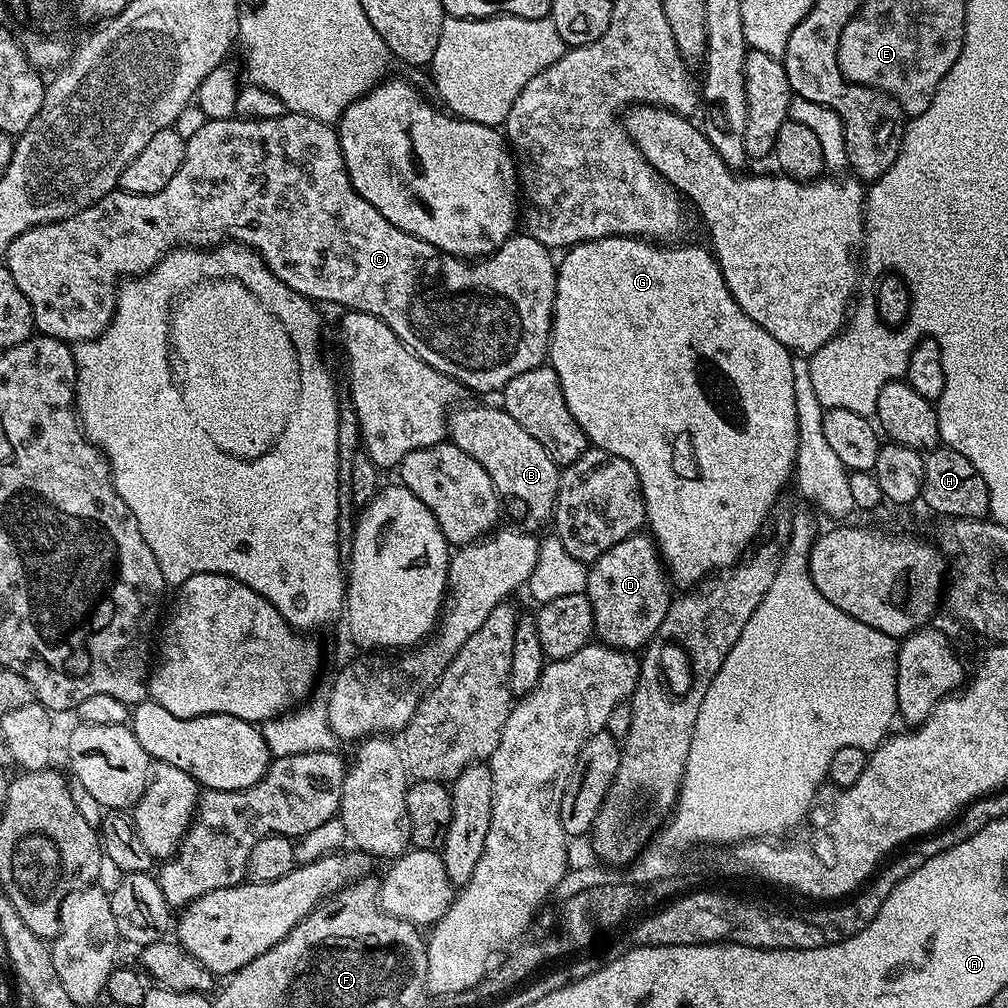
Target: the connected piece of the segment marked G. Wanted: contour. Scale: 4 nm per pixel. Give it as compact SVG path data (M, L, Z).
M607 236L601 240L588 240L585 244L575 244L573 248L567 249L561 255L564 257L559 257L556 269L556 301L552 311L552 338L548 345L547 359L550 361L550 367L558 374L558 382L562 386L566 406L570 406L570 414L574 414L574 422L578 422L578 426L582 426L582 430L588 436L589 445L606 450L618 458L626 458L626 462L630 462L634 466L644 495L646 528L656 542L656 548L660 552L660 559L667 575L670 577L671 583L673 585L689 584L689 586L692 586L725 568L732 567L753 547L752 539L759 534L760 527L767 522L768 515L771 514L772 507L775 506L776 499L780 496L780 491L787 484L789 487L790 481L793 479L796 466L796 451L798 450L798 410L794 406L794 370L792 369L794 356L786 346L782 346L782 342L778 342L778 338L774 338L774 334L766 334L766 330L762 330L762 326L758 326L758 322L754 322L740 309L738 302L730 294L730 290L726 286L724 274L720 270L720 263L716 261L716 257L711 251L706 248L705 250L702 248L655 248L652 244L655 243L635 236Z

